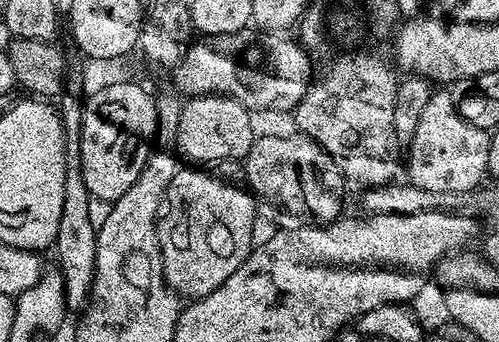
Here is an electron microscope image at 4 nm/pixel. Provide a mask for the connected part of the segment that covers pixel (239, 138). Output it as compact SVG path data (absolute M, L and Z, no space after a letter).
M236 97L189 98L180 109L175 150L181 156L184 154L192 165L224 163L227 159L242 161L250 153L254 142L252 118L253 112Z

